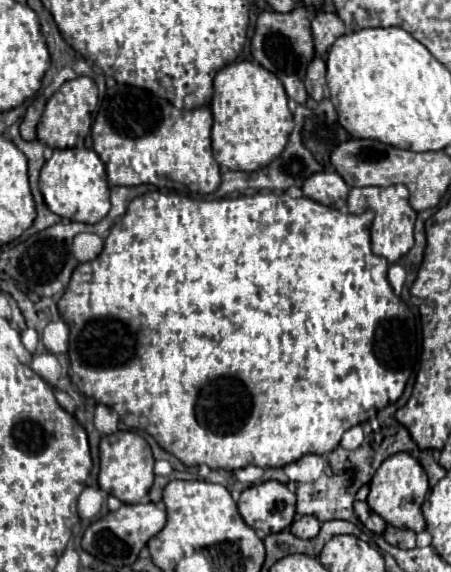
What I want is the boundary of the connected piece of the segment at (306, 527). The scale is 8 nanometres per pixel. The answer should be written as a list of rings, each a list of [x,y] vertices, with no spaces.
[[[302,516],[292,522],[290,532],[302,540],[310,540],[320,532],[320,522],[316,520],[316,516]]]

